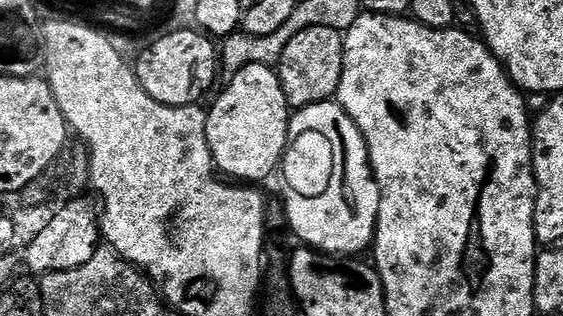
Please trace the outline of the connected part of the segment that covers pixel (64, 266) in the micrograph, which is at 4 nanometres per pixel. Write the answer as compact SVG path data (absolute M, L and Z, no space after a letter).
M79 197L65 204L37 233L23 261L33 275L60 273L89 263L101 243L101 221L96 202Z

